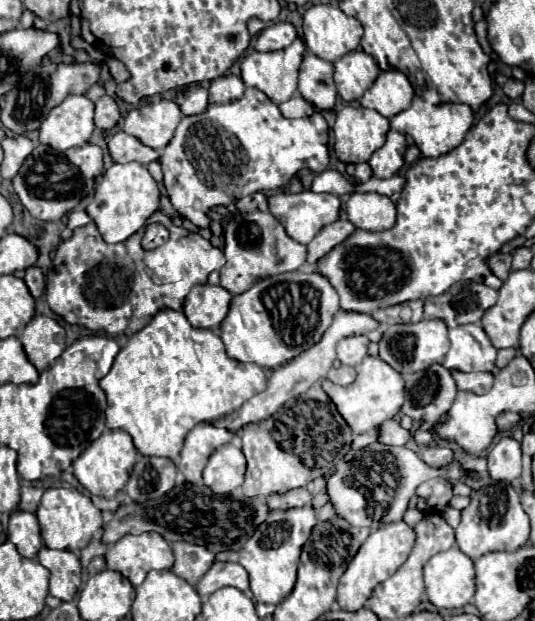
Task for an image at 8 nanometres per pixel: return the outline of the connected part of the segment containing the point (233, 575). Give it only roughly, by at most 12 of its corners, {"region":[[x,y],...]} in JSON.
{"region":[[216,561],[198,581],[206,597],[222,587],[248,593],[248,573],[232,561]]}

